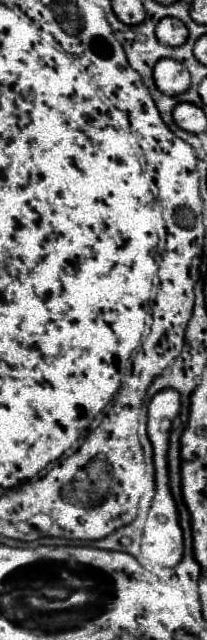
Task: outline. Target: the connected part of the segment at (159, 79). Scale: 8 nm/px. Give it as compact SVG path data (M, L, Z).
M161 58L155 64L155 82L161 92L175 96L191 86L191 74L181 62L175 62L173 58Z

